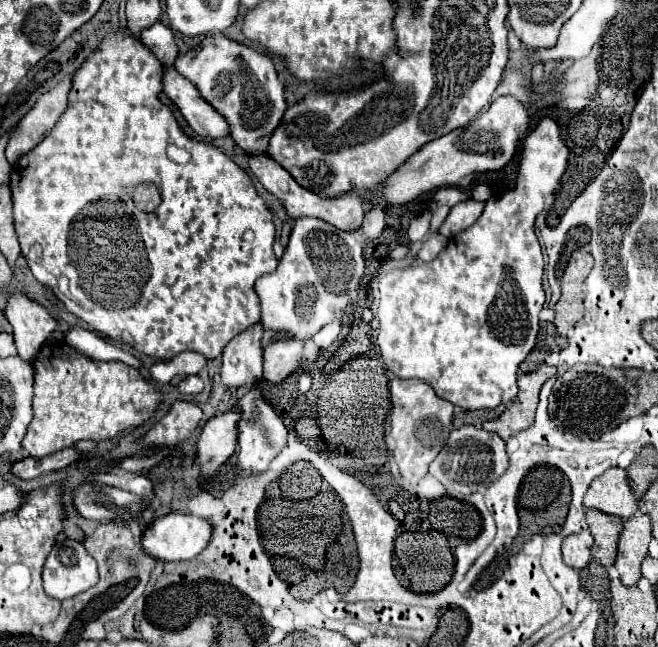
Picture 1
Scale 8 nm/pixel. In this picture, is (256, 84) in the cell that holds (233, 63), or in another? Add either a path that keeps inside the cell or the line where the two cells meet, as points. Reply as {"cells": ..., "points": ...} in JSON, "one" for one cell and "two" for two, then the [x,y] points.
{"cells":"one","points":[[245,76]]}

